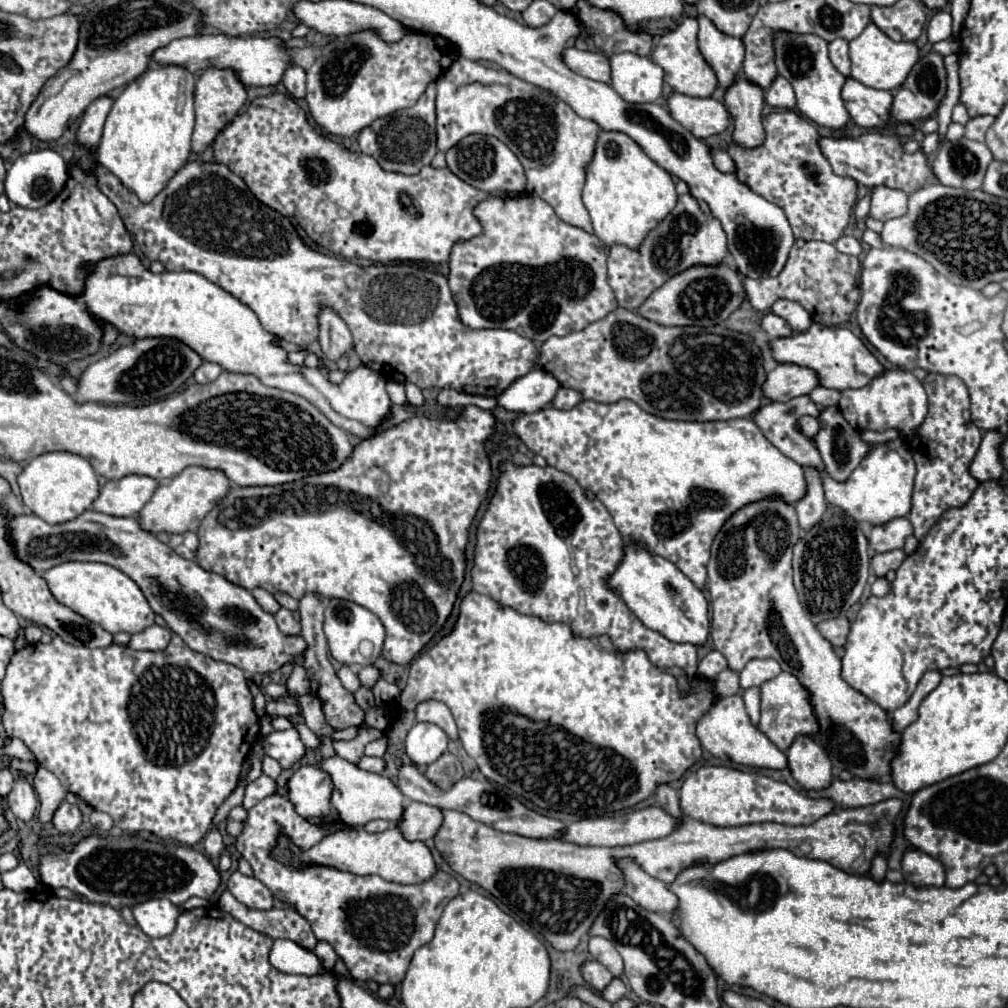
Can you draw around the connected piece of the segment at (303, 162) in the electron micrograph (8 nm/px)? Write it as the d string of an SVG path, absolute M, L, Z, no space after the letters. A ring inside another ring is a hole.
M282 92L254 98L248 110L236 116L216 136L212 148L216 162L226 164L238 174L260 202L282 216L296 220L314 242L346 260L368 258L384 264L394 260L418 260L442 264L448 262L448 254L456 242L482 234L482 226L472 216L472 208L488 196L486 192L462 182L448 168L436 170L426 166L416 176L384 172L372 156L350 152L328 136L316 132L308 124L306 112Z

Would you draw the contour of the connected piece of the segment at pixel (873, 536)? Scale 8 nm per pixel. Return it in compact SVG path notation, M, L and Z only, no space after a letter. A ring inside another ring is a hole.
M894 518L886 524L872 526L868 542L874 552L886 552L904 546L904 538L912 534L912 524L908 518Z

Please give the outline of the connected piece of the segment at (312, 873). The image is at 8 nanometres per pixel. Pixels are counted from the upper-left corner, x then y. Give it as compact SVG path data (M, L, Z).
M272 794L248 810L248 822L236 838L236 848L250 862L254 878L266 884L276 898L296 906L296 910L312 924L312 932L318 940L332 944L354 980L374 980L378 984L396 986L404 980L412 954L432 940L442 908L458 894L458 882L442 870L436 870L424 884L410 886L394 884L380 876L356 876L324 866L310 866L302 872L284 866L266 854L276 846L280 828L284 828L284 834L290 836L296 846L310 848L318 844L326 832L336 830L338 826L340 824L332 824L328 830L322 830L308 824L294 812L286 796Z

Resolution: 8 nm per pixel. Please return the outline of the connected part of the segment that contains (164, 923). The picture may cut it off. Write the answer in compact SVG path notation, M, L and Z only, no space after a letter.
M152 898L132 906L132 914L144 934L152 938L162 938L176 928L180 908L166 898Z

